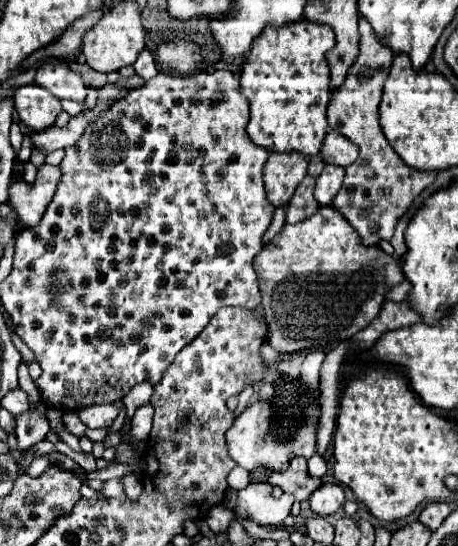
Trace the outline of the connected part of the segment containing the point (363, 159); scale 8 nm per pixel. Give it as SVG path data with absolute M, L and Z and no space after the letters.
M363 17L359 21L359 33L361 53L351 67L351 73L347 75L343 87L333 91L327 109L329 127L359 147L357 161L345 167L343 189L339 189L333 207L351 223L363 245L375 247L381 241L389 241L393 237L395 225L401 215L411 207L413 199L435 181L437 173L419 173L417 169L407 169L407 165L399 161L399 155L383 137L377 107L381 101L383 83L393 61L393 53L379 45L379 39L375 37L375 33L371 33L371 25L367 25Z

